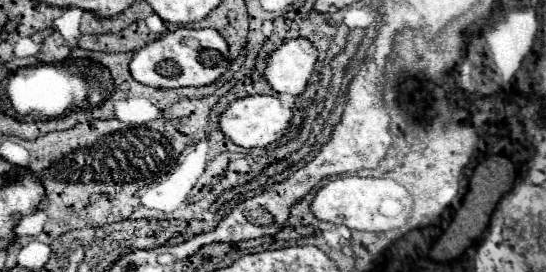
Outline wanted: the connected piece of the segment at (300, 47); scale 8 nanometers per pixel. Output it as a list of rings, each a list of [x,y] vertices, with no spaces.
[[[290,39],[268,55],[264,77],[276,93],[300,95],[308,85],[316,57],[318,51],[308,39]]]

